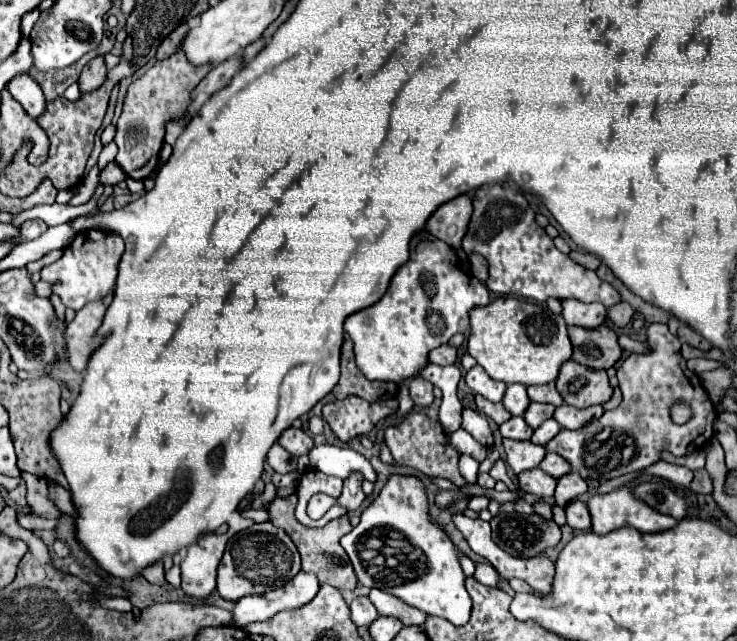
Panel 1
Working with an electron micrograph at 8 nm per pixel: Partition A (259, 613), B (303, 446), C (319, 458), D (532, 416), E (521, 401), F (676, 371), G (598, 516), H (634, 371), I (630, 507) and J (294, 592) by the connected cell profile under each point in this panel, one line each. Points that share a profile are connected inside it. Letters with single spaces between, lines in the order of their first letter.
A J
B
C
D
E
F H
G I

